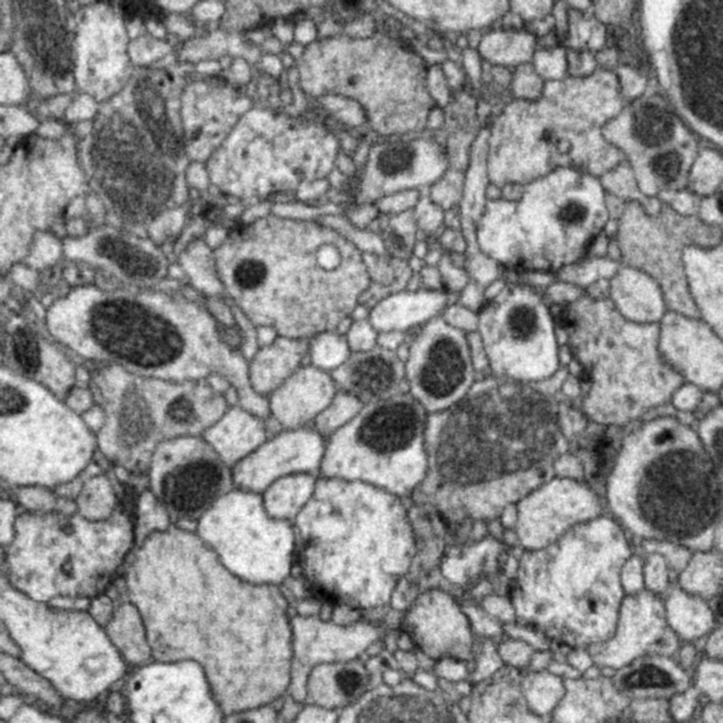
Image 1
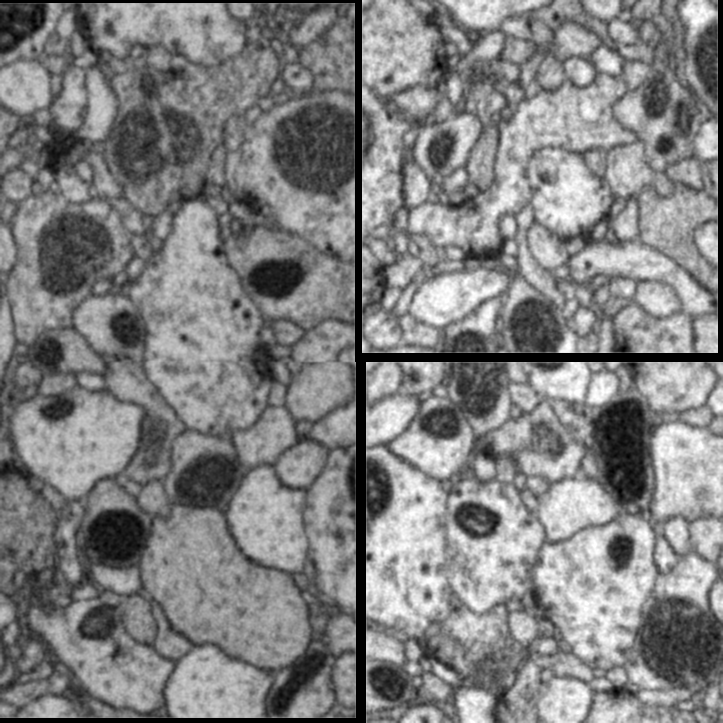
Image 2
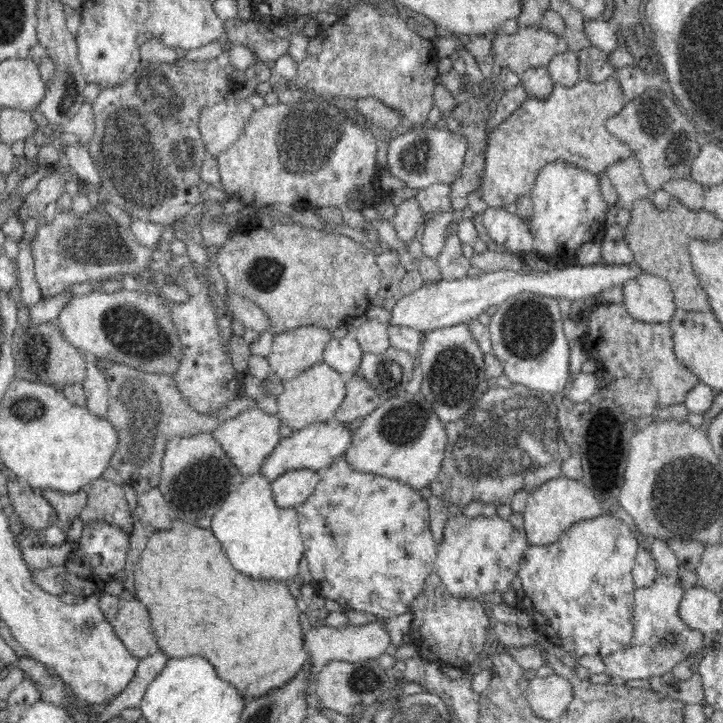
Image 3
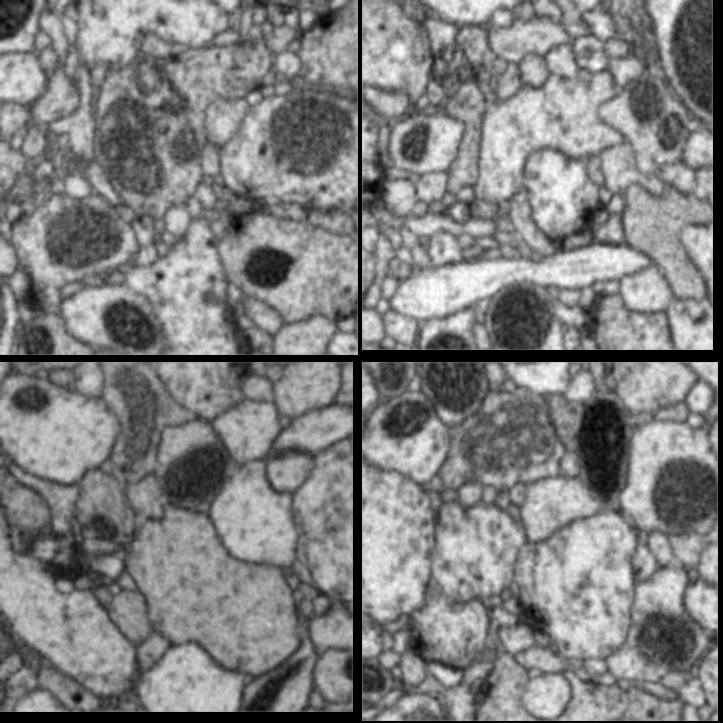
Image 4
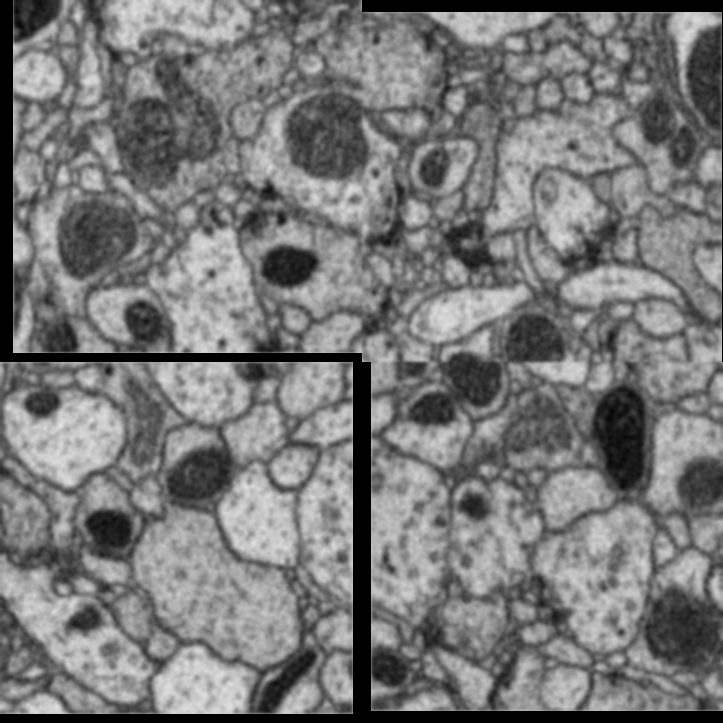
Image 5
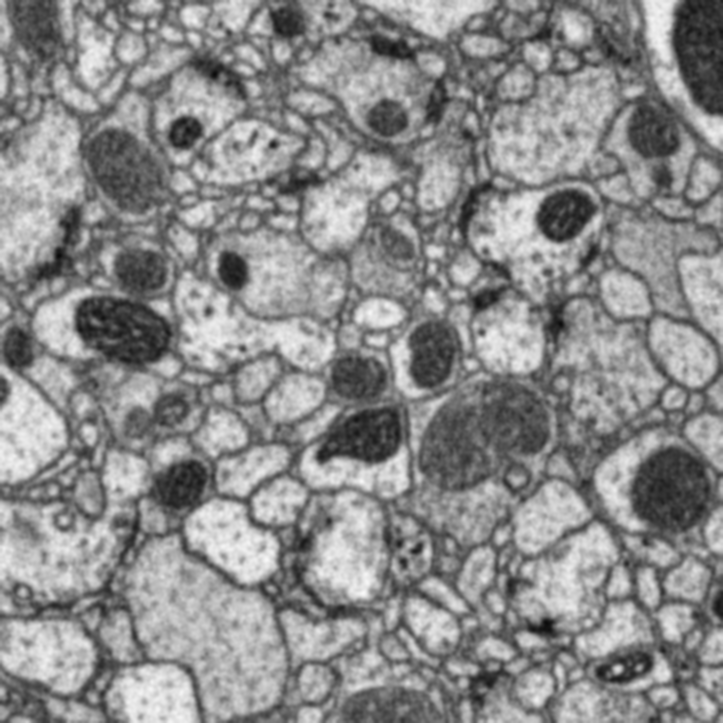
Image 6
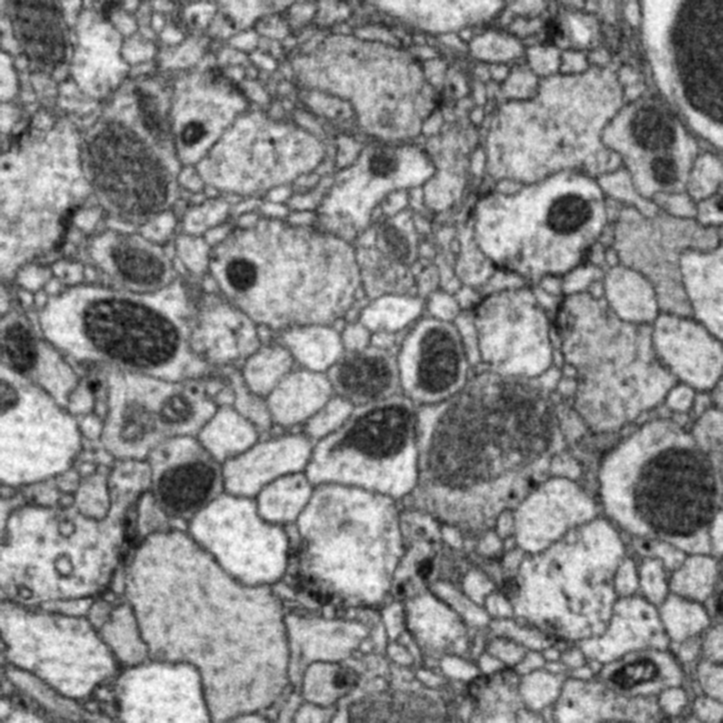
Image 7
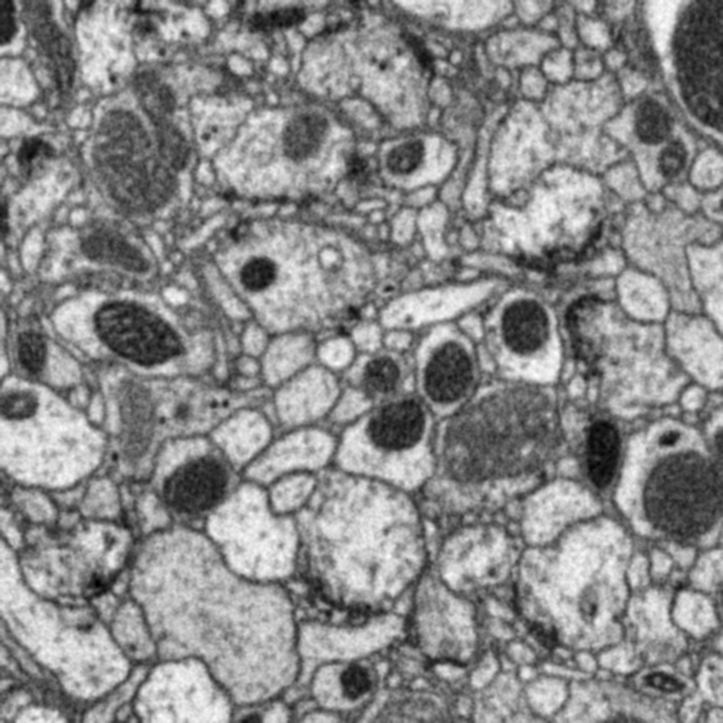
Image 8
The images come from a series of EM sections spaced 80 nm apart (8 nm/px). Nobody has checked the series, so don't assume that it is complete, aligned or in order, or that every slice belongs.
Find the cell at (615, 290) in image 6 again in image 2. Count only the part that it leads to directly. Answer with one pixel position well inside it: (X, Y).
(656, 298)

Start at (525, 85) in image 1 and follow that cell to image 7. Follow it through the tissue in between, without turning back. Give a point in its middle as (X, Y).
(523, 83)

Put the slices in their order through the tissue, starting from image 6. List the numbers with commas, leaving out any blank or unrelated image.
6, 7, 1, 8, 3, 4, 5, 2

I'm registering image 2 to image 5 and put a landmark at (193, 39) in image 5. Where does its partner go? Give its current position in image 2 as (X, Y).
(174, 51)

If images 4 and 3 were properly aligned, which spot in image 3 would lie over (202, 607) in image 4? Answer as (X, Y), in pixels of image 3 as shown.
(211, 618)

